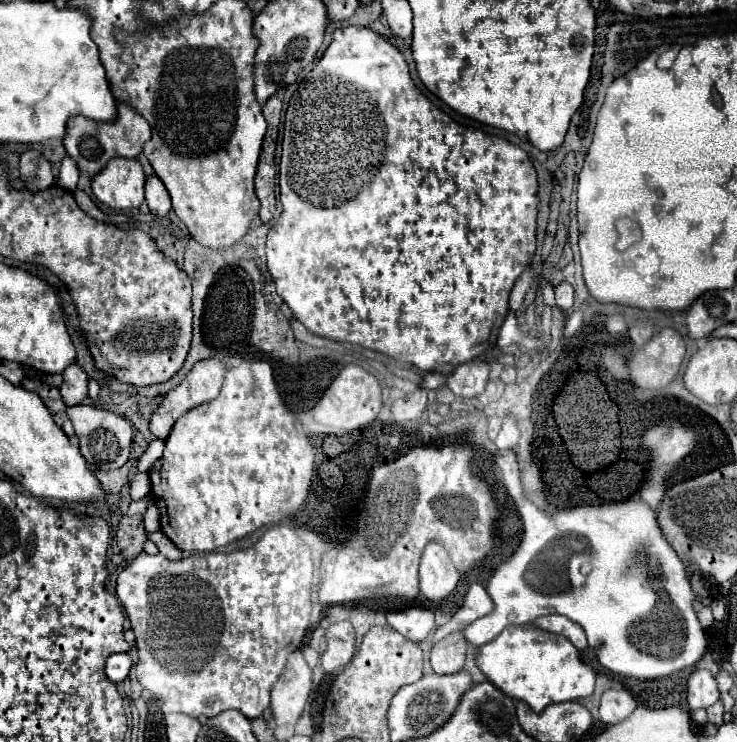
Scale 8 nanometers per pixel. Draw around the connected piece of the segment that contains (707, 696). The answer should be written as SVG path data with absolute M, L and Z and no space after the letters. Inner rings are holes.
M696 669L688 679L688 705L690 709L706 709L720 699L716 679L706 669Z

